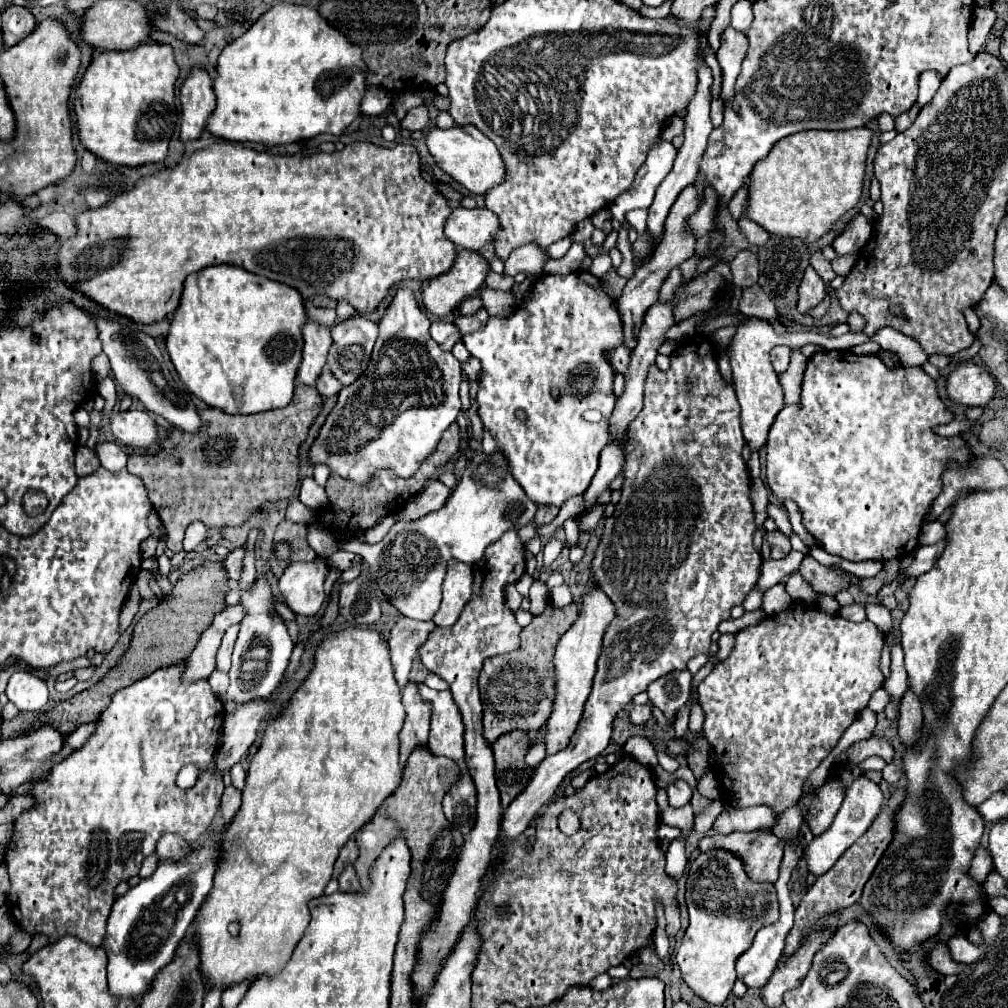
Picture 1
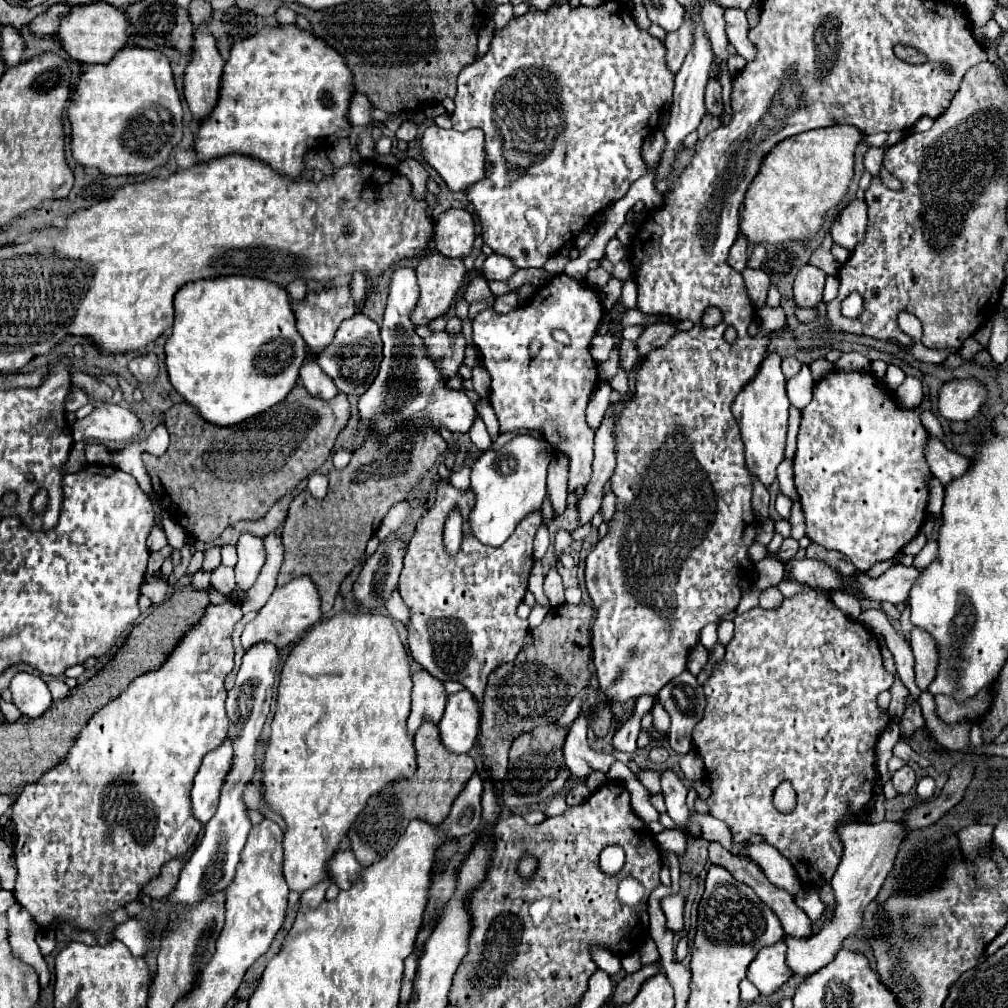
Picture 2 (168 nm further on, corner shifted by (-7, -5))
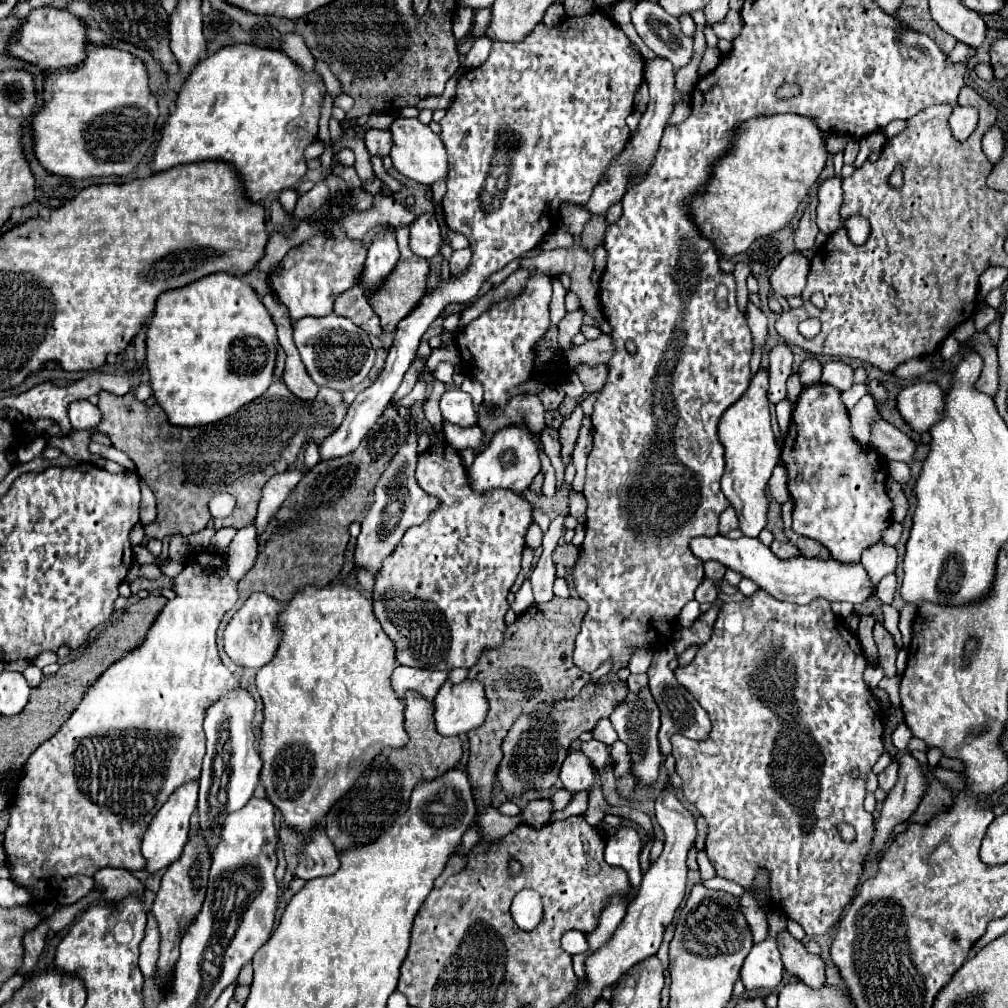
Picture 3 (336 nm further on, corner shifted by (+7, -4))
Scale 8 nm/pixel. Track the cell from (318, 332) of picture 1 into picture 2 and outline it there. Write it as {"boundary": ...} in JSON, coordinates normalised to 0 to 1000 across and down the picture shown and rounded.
{"boundary":[[[347,283],[329,285],[327,289],[306,289],[300,299],[290,297],[290,307],[292,307],[292,313],[294,313],[296,330],[302,334],[302,338],[308,344],[310,350],[315,350],[323,342],[327,342],[327,338],[331,336],[331,330],[337,324],[337,320],[341,316],[347,316],[355,309],[355,305],[349,297],[349,291],[347,291]]]}

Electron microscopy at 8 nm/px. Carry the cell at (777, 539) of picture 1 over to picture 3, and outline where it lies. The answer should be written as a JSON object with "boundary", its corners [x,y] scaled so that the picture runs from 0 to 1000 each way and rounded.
{"boundary":[[[772,536],[766,538],[766,548],[768,548],[772,554],[784,554],[784,552],[794,550],[788,540],[784,540],[784,538],[772,538]]]}

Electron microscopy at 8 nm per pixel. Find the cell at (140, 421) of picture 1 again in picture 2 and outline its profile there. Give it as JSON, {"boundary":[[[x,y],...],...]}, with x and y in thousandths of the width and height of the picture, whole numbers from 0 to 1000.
{"boundary":[[[99,400],[87,414],[73,418],[71,432],[73,438],[105,436],[113,439],[129,439],[139,430],[139,426],[141,420],[129,406],[111,400]]]}

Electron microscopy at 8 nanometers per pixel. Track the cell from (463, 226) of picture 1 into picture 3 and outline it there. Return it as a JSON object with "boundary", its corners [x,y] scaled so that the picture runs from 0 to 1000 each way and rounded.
{"boundary":[[[417,212],[407,224],[407,246],[417,256],[431,256],[437,252],[440,240],[438,226],[433,218],[433,212]]]}

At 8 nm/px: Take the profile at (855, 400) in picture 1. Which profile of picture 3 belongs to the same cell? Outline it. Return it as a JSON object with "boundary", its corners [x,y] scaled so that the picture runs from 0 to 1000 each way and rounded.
{"boundary":[[[823,381],[800,383],[790,399],[784,427],[776,440],[776,460],[782,468],[782,486],[788,496],[786,526],[794,532],[806,534],[821,544],[823,552],[837,560],[853,558],[859,544],[871,540],[875,530],[885,520],[885,494],[881,492],[881,460],[877,452],[865,442],[853,440],[845,433],[843,411],[835,399],[835,389]]]}

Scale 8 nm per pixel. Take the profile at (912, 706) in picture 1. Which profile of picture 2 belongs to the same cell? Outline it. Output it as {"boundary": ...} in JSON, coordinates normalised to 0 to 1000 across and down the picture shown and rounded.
{"boundary":[[[913,622],[905,624],[903,640],[909,652],[909,678],[915,686],[927,676],[927,662],[931,662],[931,642],[927,634]]]}

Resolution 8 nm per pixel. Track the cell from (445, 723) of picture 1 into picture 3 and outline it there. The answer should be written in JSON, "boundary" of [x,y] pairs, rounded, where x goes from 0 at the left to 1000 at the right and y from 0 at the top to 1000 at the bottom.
{"boundary":[[[440,677],[431,692],[433,726],[438,730],[458,730],[474,722],[484,706],[484,696],[476,677]]]}

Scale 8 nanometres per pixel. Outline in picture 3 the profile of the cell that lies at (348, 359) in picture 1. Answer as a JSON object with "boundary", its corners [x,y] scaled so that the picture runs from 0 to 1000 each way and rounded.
{"boundary":[[[325,312],[319,315],[300,315],[292,319],[292,339],[300,353],[300,359],[315,383],[323,383],[335,389],[355,383],[371,363],[371,345],[367,333],[349,317]]]}

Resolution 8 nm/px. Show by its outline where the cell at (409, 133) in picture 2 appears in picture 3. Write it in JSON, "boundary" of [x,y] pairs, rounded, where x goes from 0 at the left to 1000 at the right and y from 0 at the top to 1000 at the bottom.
{"boundary":[[[365,129],[363,131],[363,147],[371,155],[382,156],[387,153],[389,146],[389,131],[387,129]]]}

